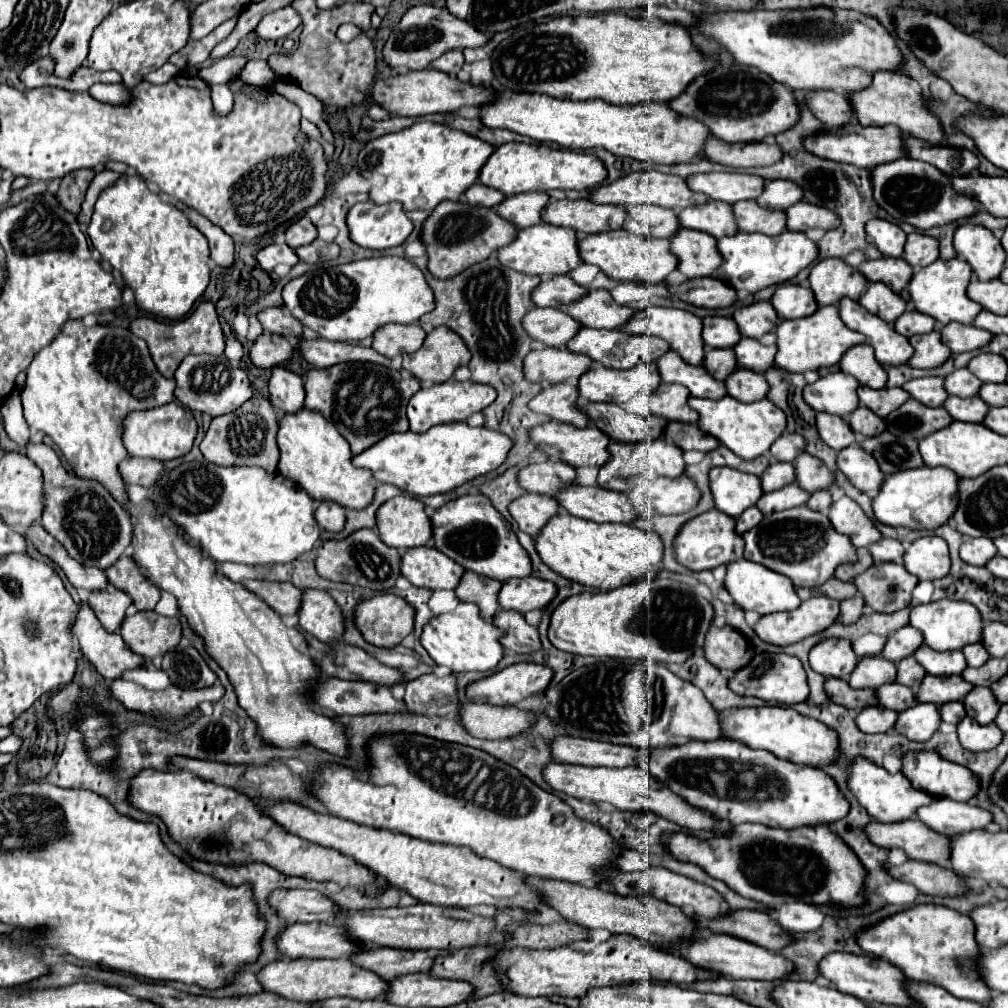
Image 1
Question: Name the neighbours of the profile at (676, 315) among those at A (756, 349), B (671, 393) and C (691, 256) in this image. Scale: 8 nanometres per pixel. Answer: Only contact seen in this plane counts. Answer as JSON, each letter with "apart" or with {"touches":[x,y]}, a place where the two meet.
{"A":"apart","B":"apart","C":"apart"}

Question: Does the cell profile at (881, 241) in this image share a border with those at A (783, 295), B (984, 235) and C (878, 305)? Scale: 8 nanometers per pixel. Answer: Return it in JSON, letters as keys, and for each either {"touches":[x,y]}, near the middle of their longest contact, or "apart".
{"A":"apart","B":"apart","C":"apart"}

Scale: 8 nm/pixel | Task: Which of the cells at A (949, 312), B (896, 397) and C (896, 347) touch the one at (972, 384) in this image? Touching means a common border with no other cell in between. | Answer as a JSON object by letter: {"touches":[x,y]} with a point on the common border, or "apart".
{"A":"apart","B":"apart","C":"apart"}

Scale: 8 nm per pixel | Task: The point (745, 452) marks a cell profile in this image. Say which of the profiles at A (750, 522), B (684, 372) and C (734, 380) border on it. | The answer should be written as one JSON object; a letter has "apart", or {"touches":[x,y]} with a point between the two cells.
{"A":"apart","B":{"touches":[708,397]},"C":{"touches":[745,401]}}

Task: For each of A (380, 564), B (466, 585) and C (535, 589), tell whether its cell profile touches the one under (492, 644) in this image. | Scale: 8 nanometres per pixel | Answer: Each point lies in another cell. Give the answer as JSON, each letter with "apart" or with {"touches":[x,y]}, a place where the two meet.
{"A":"apart","B":{"touches":[479,610]},"C":"apart"}

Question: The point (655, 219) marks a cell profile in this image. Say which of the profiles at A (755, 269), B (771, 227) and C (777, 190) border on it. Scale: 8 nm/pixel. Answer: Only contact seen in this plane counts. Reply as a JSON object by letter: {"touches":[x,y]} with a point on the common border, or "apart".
{"A":"apart","B":"apart","C":"apart"}

